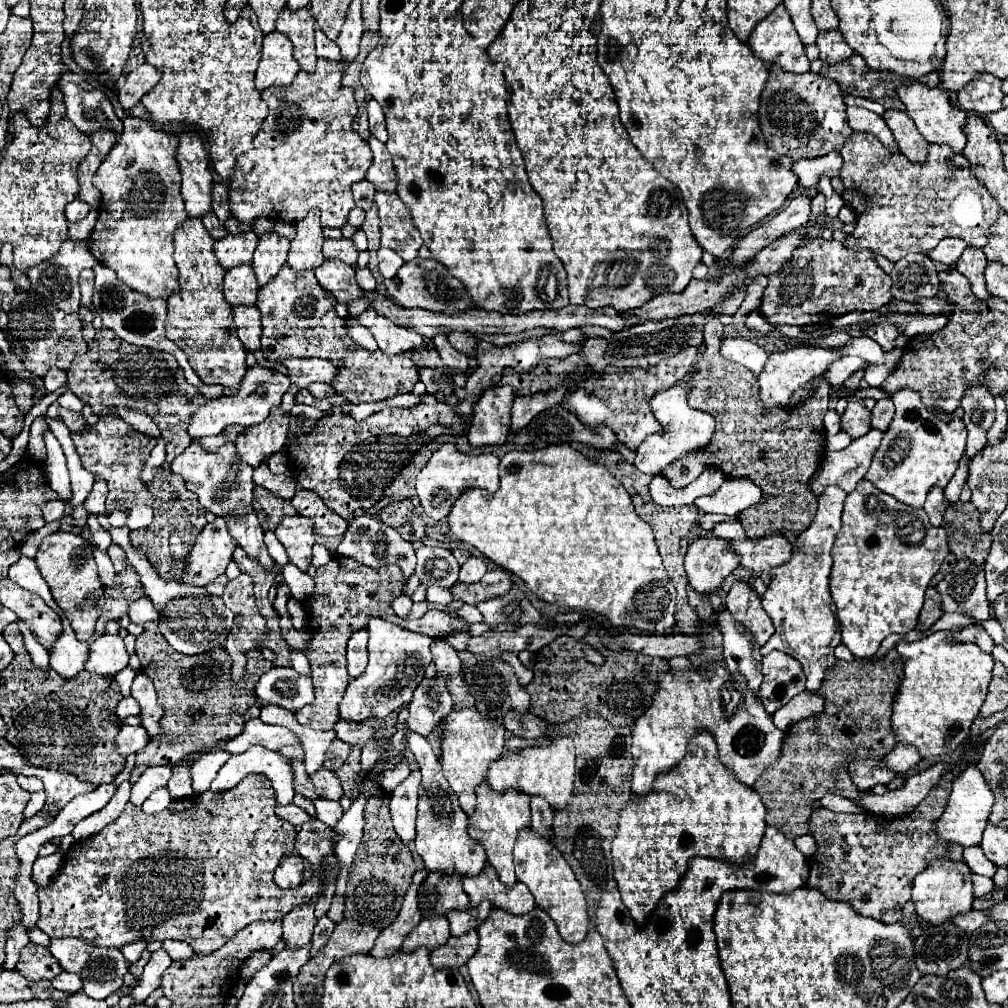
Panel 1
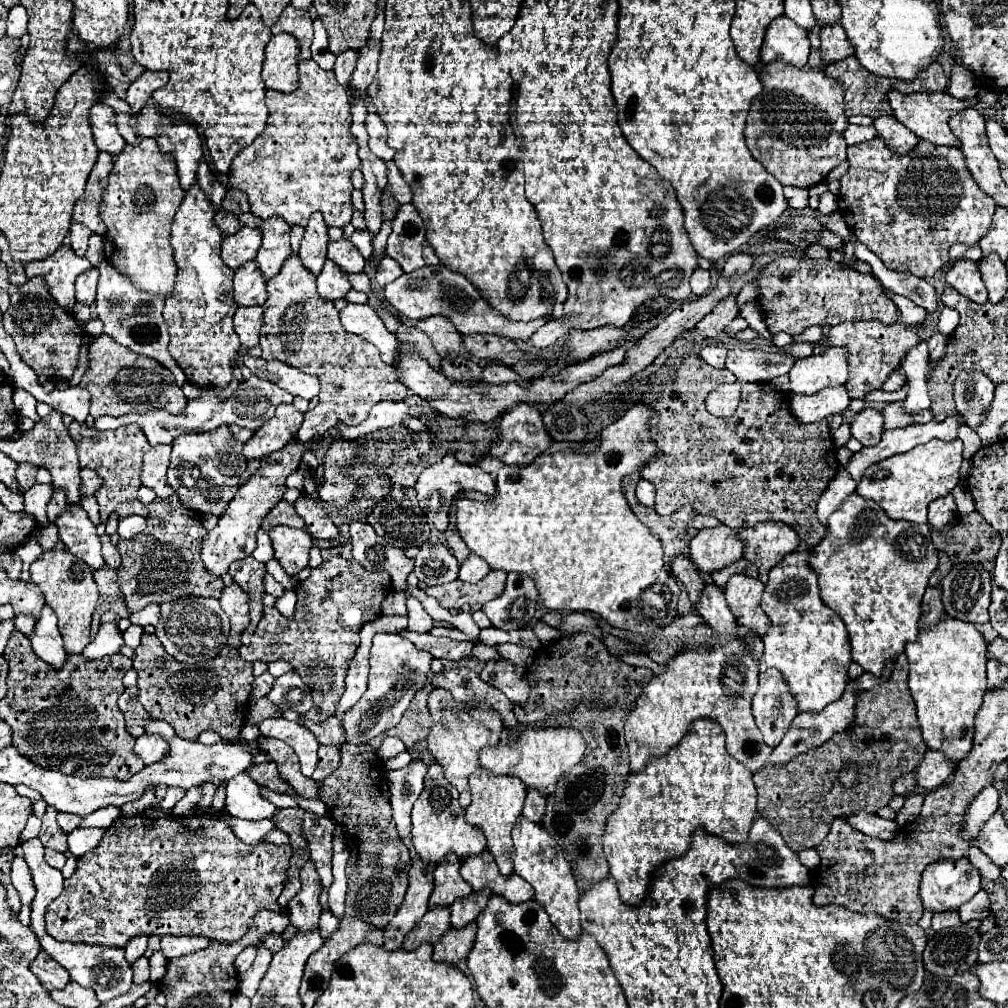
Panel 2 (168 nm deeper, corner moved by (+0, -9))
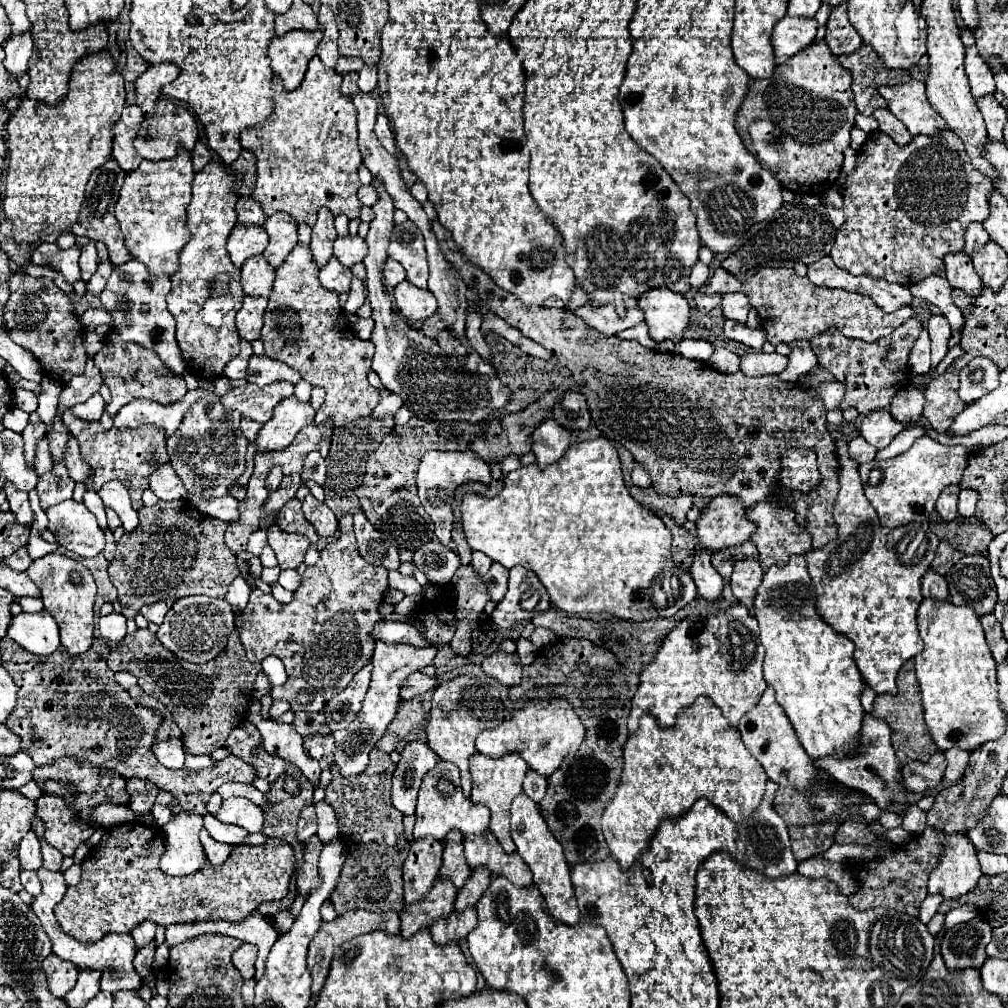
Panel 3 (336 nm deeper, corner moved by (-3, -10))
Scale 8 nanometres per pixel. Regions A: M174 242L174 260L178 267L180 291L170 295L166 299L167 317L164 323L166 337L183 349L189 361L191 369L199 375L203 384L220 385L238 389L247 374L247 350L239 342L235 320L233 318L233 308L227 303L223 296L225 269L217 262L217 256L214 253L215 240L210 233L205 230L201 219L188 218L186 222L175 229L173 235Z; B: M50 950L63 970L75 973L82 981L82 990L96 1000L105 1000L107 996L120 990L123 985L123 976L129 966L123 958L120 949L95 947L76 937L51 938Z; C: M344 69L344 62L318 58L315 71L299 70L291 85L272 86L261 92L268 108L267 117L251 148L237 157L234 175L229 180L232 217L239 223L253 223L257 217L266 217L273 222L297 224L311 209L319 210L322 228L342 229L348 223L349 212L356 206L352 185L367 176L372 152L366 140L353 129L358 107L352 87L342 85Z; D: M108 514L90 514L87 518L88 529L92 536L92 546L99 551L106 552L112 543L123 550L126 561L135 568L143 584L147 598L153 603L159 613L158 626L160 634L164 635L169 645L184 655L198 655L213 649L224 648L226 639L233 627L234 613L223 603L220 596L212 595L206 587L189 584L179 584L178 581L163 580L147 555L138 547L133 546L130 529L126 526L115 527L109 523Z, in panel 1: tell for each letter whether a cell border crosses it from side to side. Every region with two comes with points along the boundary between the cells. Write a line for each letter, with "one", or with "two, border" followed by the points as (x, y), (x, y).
A: one
B: one
C: one
D: two, border (96, 514), (95, 519), (111, 537), (112, 542)

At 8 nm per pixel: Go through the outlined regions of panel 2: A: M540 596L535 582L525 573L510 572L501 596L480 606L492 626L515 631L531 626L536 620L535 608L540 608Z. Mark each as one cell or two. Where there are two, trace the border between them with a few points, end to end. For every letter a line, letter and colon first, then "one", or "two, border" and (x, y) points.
A: one

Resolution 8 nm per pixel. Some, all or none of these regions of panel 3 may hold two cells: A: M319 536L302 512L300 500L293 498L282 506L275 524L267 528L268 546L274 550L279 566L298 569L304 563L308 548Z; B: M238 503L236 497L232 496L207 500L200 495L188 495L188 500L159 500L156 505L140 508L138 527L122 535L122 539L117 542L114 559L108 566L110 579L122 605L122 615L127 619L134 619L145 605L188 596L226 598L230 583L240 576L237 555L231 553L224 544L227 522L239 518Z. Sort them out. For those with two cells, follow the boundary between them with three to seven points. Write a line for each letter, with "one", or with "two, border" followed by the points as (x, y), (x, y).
A: two, border (274, 524), (287, 532), (304, 535), (311, 543)
B: two, border (187, 501), (204, 514), (226, 522)

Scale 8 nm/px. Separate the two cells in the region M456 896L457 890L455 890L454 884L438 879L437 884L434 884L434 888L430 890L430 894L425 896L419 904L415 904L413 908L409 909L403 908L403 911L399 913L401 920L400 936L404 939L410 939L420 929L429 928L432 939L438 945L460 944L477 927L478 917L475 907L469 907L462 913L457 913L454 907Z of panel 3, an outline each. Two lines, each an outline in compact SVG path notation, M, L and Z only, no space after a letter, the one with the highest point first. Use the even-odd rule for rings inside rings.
M437 880L430 894L413 908L403 908L399 913L401 920L400 936L410 939L420 929L430 928L435 921L447 919L455 911L457 890L450 881Z
M469 907L457 913L453 911L447 919L435 921L429 928L432 939L438 945L447 945L449 943L460 944L461 941L467 939L478 925L477 911L475 907Z

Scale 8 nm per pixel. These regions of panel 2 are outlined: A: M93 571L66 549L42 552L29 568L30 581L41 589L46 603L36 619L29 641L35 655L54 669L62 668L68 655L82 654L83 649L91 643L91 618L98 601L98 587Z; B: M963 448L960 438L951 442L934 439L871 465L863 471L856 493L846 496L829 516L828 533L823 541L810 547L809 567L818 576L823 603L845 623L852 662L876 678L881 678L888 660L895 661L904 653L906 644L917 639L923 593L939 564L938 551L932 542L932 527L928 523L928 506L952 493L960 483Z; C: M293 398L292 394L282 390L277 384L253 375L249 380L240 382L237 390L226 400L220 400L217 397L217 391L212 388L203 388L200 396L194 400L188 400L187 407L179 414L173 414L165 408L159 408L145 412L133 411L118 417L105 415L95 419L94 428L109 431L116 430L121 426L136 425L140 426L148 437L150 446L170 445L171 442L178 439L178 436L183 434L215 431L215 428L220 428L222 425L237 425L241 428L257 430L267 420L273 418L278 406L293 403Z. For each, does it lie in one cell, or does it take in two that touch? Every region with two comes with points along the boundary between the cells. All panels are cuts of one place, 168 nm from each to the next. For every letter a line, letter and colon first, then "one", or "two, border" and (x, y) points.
A: two, border (46, 605), (50, 607), (57, 618), (58, 632), (67, 655)
B: two, border (855, 493), (858, 493), (863, 498), (872, 499), (895, 520), (927, 523)
C: one

